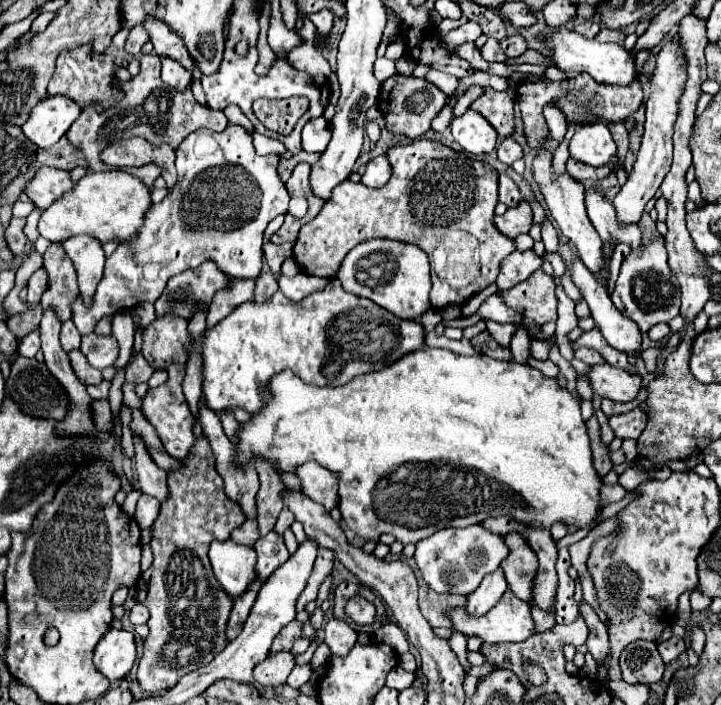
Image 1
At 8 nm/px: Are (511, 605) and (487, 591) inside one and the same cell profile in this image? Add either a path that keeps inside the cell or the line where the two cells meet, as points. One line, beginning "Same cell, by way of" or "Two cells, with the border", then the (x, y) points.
Two cells, with the border (465, 607), (471, 616), (481, 617), (500, 601), (502, 595), (509, 588)

